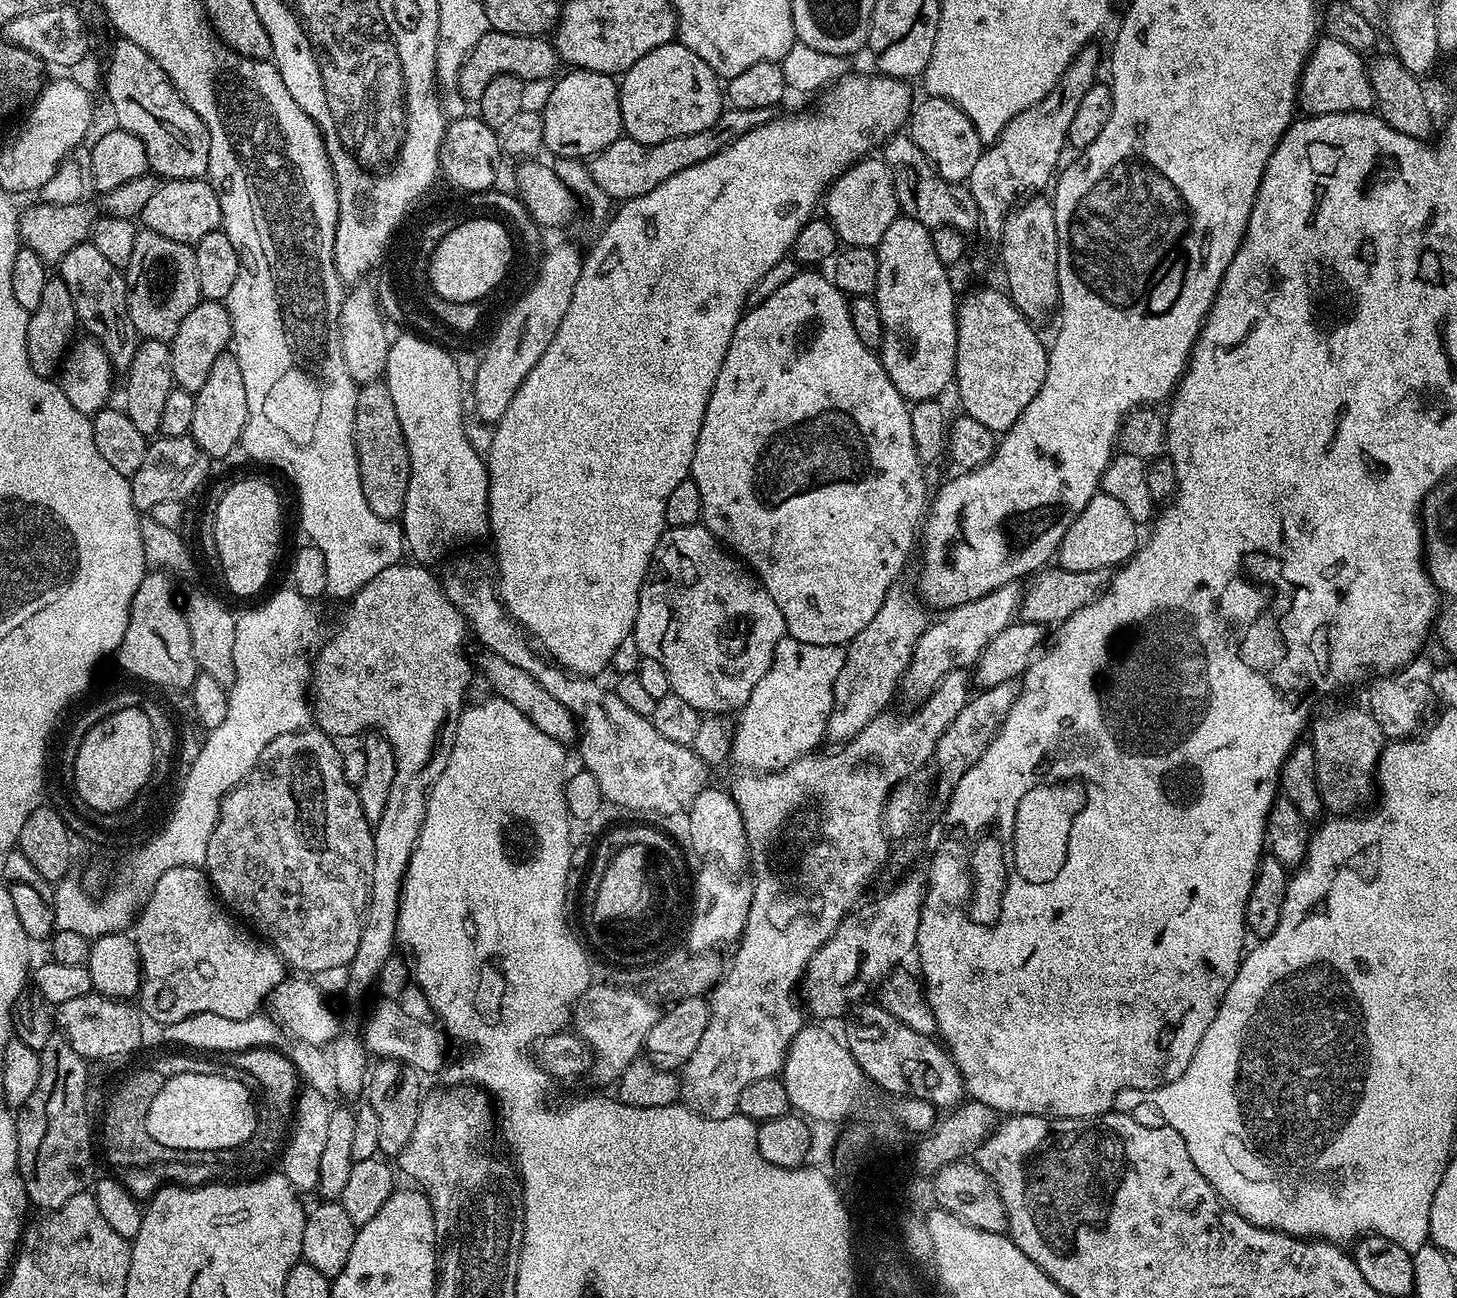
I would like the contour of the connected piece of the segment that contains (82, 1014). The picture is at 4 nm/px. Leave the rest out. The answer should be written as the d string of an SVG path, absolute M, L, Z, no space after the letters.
M89 994L62 1002L55 1009L54 1019L59 1035L78 1050L89 1062L112 1060L115 1056L128 1056L142 1044L142 1016L131 1003L112 1000L108 996Z

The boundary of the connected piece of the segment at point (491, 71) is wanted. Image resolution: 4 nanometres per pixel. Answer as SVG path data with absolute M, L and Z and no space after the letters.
M490 30L482 38L482 42L475 44L468 52L464 65L456 75L455 87L460 88L466 99L478 102L482 98L482 90L486 90L486 86L490 86L490 82L494 82L494 78L502 74L512 74L525 82L544 80L552 75L555 77L556 67L561 67L562 61L556 55L555 47L546 41L539 36L515 36L509 32Z

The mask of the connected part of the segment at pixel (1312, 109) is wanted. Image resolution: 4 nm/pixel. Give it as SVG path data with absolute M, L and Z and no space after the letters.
M1331 38L1317 39L1304 73L1300 76L1298 108L1308 116L1321 116L1335 112L1372 112L1374 97L1366 60L1346 42Z

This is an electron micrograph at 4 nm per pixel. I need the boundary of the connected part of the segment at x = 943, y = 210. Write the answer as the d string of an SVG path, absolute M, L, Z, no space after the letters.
M896 134L883 145L882 159L888 165L900 212L922 222L930 230L938 226L954 226L959 232L971 234L980 224L980 211L972 191L963 183L943 180L926 154L912 140L911 135Z

